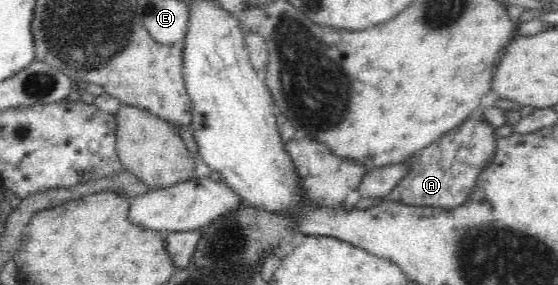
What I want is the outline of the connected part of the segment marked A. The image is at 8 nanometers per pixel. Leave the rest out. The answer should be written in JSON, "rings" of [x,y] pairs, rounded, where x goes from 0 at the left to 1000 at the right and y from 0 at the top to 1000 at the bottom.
{"rings":[[[853,404],[797,467],[728,565],[731,607],[697,684],[699,702],[728,719],[778,723],[810,733],[828,719],[849,670],[853,628],[871,589],[889,523],[887,446]]]}

